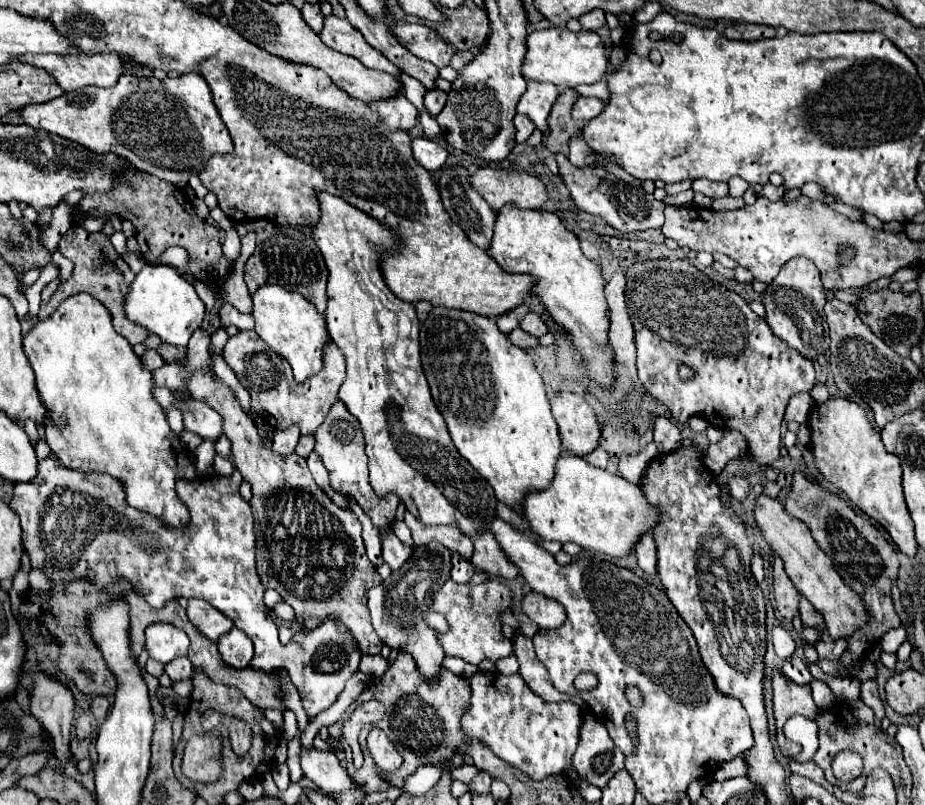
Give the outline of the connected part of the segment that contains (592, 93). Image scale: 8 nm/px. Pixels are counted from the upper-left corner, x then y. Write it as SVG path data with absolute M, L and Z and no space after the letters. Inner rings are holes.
M600 81L594 85L580 85L578 91L580 91L580 95L586 95L586 97L598 97L602 103L610 101L610 91L608 91L606 81Z

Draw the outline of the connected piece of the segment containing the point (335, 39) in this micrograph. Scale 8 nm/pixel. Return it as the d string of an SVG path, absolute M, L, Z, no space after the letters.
M328 15L324 21L324 29L322 29L320 39L324 41L326 47L340 51L340 53L346 53L346 55L352 55L358 61L362 61L366 67L382 69L382 71L394 75L396 79L400 79L402 69L396 67L378 49L368 45L366 39L362 37L362 33L358 29L354 29L346 19L340 19L336 15Z

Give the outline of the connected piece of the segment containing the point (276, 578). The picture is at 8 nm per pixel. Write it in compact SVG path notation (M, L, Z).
M194 373L186 389L194 399L206 401L222 415L224 435L232 441L234 465L244 481L252 485L250 505L256 533L256 567L262 585L282 595L296 611L298 623L304 629L314 629L326 619L338 619L356 635L364 655L378 655L382 641L370 625L368 591L384 579L366 557L362 525L356 515L334 505L314 483L304 457L296 453L278 455L272 447L266 447L254 421L244 413L232 389L216 381L212 373Z

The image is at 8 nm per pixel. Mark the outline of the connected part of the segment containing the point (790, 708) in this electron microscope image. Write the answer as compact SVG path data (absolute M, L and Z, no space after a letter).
M780 671L772 673L772 703L774 703L774 719L776 719L776 741L784 757L796 757L800 753L800 745L792 743L784 737L784 723L794 715L800 713L806 719L818 717L818 707L812 701L810 685L796 685Z

